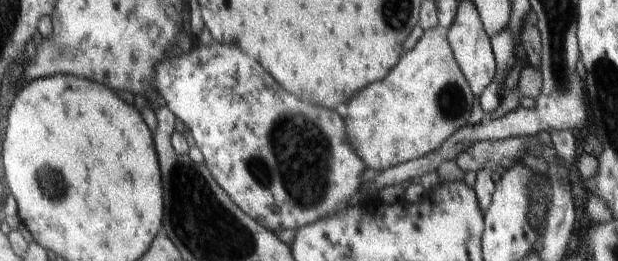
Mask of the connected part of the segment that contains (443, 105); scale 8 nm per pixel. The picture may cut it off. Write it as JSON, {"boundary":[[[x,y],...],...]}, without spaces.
{"boundary":[[[427,30],[411,50],[401,54],[396,66],[384,80],[374,82],[362,92],[354,94],[354,98],[348,102],[348,110],[342,111],[346,136],[352,148],[367,168],[380,172],[434,152],[451,134],[468,124],[473,105],[474,94],[454,58],[446,36],[441,36],[438,30]]]}

